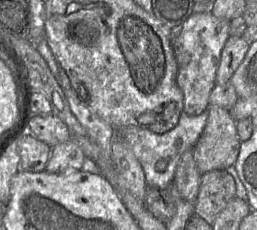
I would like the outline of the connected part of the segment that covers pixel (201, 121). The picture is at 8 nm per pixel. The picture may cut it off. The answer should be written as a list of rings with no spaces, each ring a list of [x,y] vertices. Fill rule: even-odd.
[[[208,109],[197,116],[190,116],[185,111],[182,111],[178,124],[168,132],[163,134],[155,134],[147,129],[140,127],[126,127],[126,128],[115,128],[116,135],[120,136],[125,140],[130,147],[137,160],[140,162],[147,186],[168,189],[172,184],[177,164],[182,154],[190,149],[194,148],[194,145],[198,141],[202,134],[206,121],[208,119]],[[159,161],[167,161],[167,167],[163,171],[156,169],[156,164]]]

